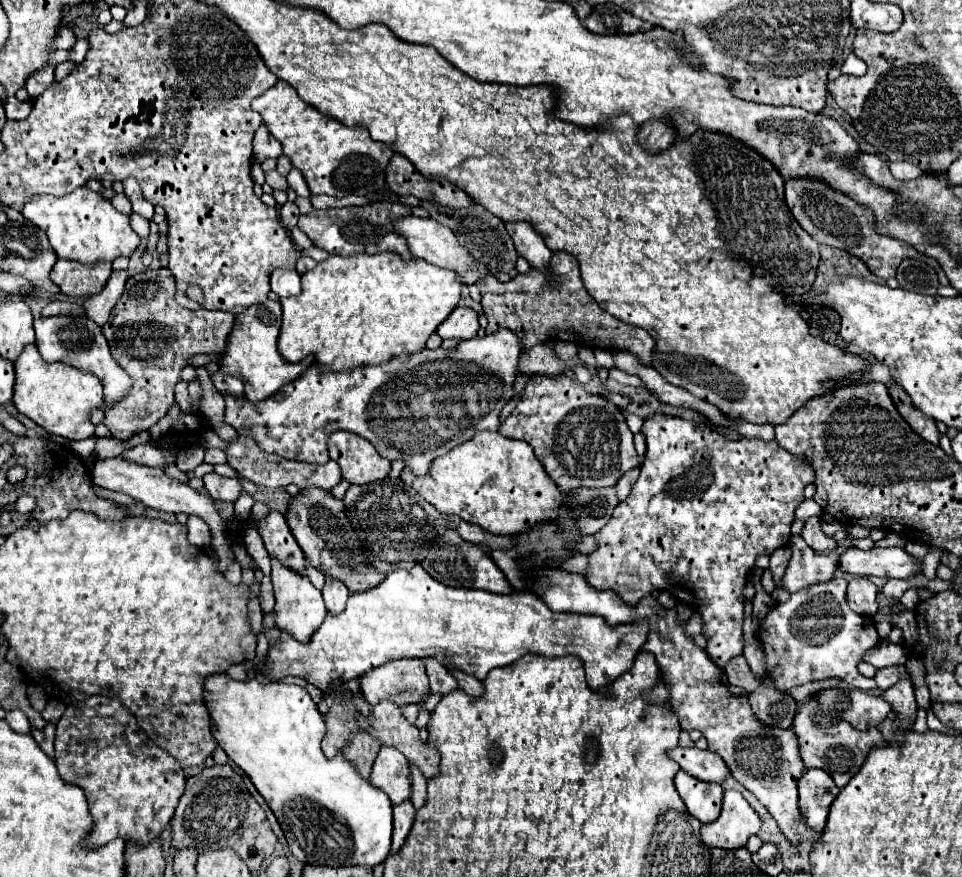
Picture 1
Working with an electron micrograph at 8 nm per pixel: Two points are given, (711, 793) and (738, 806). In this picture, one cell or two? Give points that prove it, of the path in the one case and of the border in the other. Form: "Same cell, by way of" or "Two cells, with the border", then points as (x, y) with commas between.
Two cells, with the border (702, 825), (710, 824), (711, 822), (717, 820), (717, 818), (720, 816), (722, 810), (724, 791)

